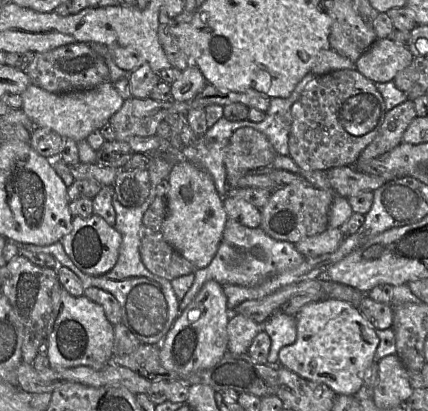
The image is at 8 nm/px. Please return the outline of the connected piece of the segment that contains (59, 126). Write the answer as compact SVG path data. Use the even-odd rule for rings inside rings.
M110 81L92 89L60 94L30 84L21 94L21 98L23 101L21 109L35 127L48 128L63 138L70 138L76 142L86 140L90 133L100 130L125 102Z

